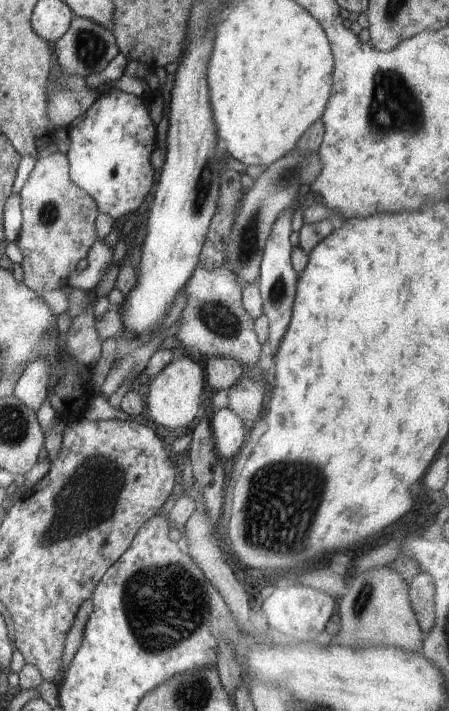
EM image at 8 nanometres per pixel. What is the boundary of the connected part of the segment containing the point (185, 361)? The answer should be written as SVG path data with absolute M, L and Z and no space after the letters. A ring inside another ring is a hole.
M191 354L169 362L151 381L146 398L147 412L156 424L166 428L183 428L201 415L203 408L206 380L202 368L198 365L198 357Z

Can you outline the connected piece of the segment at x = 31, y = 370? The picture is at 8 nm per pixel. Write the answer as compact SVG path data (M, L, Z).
M45 359L31 362L19 378L13 395L36 413L50 393L50 373L52 373L50 363Z

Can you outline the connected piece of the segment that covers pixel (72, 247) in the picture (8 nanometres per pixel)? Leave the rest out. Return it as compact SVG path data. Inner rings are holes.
M60 151L47 158L37 158L34 169L21 191L22 224L17 244L23 254L23 283L34 292L42 293L66 287L69 276L76 270L82 258L87 258L92 245L99 239L95 227L99 208L93 196L72 182L69 175L70 163L67 154Z

